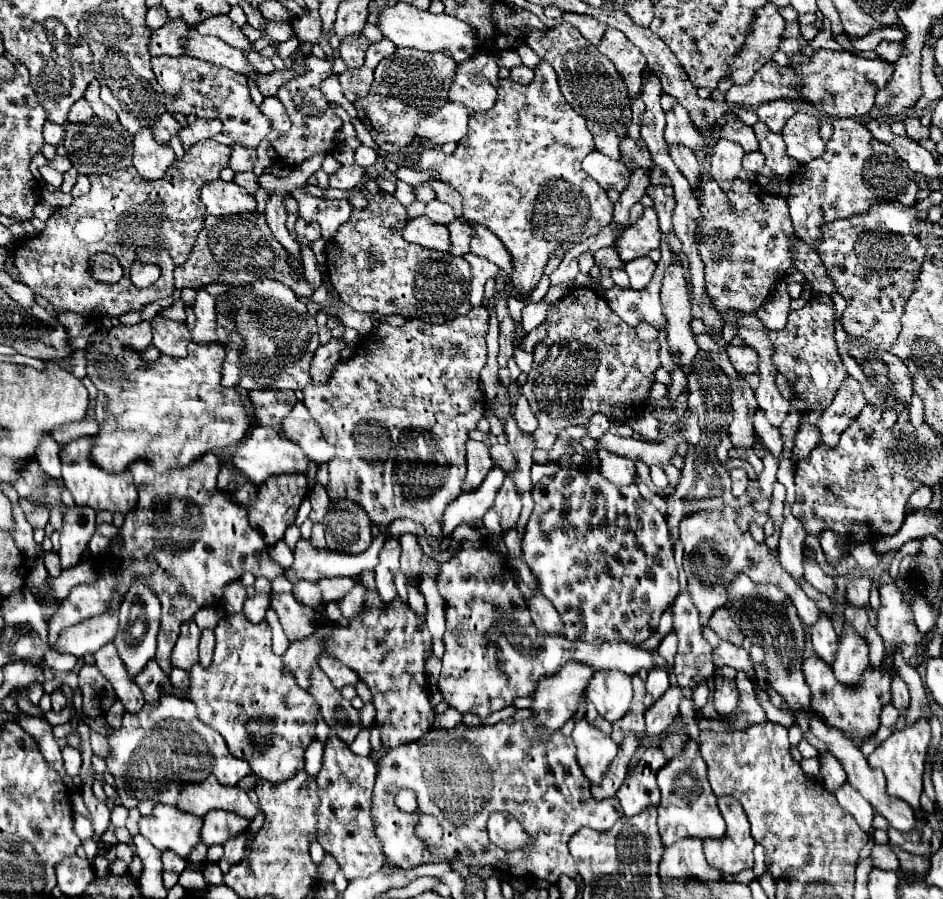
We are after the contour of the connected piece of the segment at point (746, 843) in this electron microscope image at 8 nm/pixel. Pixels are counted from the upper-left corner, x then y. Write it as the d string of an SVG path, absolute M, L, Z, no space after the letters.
M732 796L718 798L722 818L726 820L726 834L720 840L706 840L704 854L710 866L724 874L738 874L754 866L754 838L750 834L750 822L738 800Z

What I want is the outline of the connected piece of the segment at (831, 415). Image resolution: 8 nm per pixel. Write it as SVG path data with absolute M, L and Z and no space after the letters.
M844 380L834 402L822 412L820 422L816 424L820 432L820 444L834 448L834 444L838 444L840 440L840 434L856 420L862 408L864 408L864 396L860 384Z

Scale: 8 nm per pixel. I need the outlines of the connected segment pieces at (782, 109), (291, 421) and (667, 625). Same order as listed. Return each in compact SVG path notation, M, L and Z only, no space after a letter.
M776 100L770 104L762 104L756 108L758 120L764 122L768 128L772 128L772 132L782 132L786 120L796 112L794 104L788 104L784 100Z
M296 402L286 420L282 420L282 436L294 440L302 452L306 452L308 460L316 464L324 464L334 458L334 448L324 440L318 424L302 402Z
M669 607L661 616L658 631L661 634L661 640L663 637L670 632L670 630L673 628L673 616L672 616L672 608Z

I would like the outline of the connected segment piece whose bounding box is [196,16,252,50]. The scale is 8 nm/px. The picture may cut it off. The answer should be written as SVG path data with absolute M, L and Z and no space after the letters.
M214 16L206 22L200 22L196 26L196 30L200 34L212 34L216 38L220 38L222 42L238 48L238 50L250 50L250 42L246 40L246 36L242 34L240 26L236 26L228 16Z

